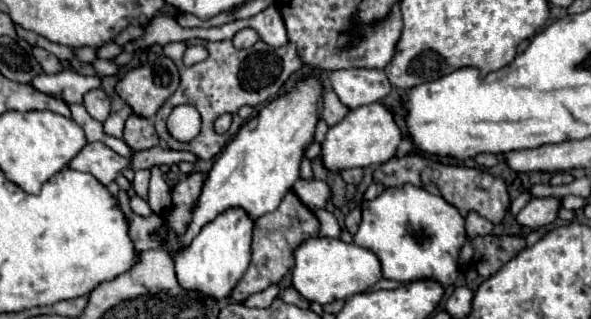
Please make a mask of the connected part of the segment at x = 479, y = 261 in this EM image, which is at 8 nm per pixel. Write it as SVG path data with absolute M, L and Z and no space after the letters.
M512 235L476 237L472 239L472 245L474 245L472 265L482 277L494 275L508 259L516 257L516 253L526 247L522 237L512 237Z

